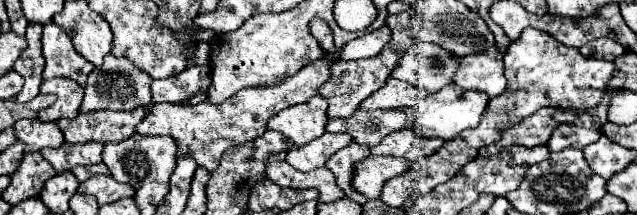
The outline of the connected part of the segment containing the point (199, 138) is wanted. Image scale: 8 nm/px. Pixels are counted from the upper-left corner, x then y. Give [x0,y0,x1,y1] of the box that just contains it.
[137,57,331,171]

